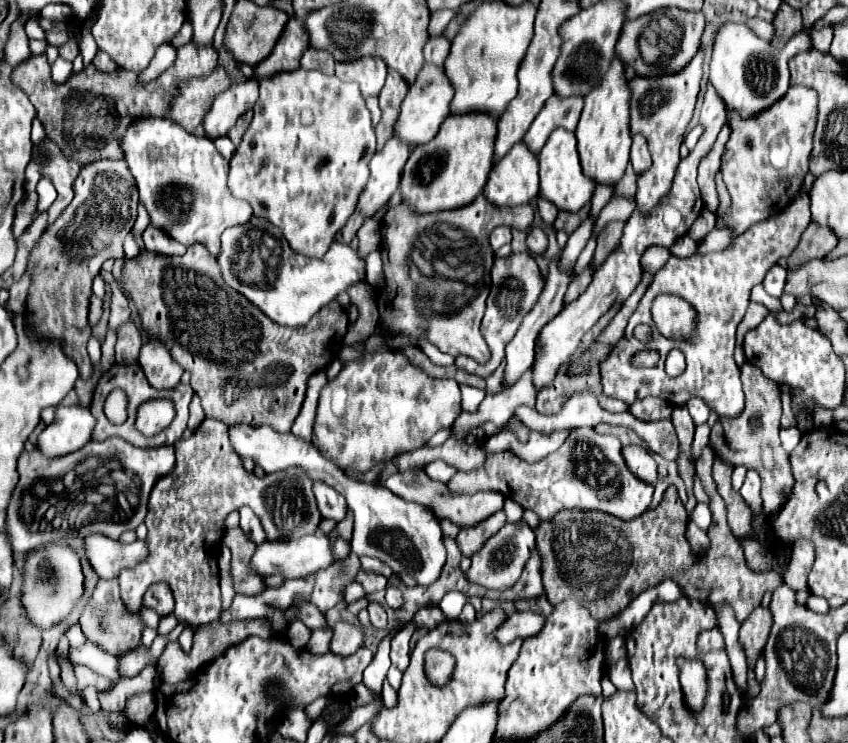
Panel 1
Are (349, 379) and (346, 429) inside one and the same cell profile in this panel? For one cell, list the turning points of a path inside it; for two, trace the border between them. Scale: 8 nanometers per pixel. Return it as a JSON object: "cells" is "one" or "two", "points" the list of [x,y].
{"cells":"one","points":[[352,404]]}

